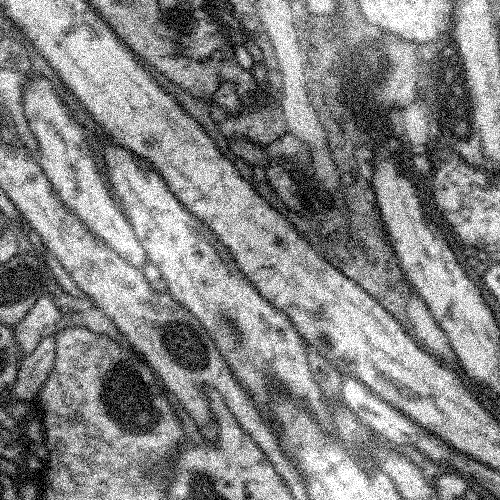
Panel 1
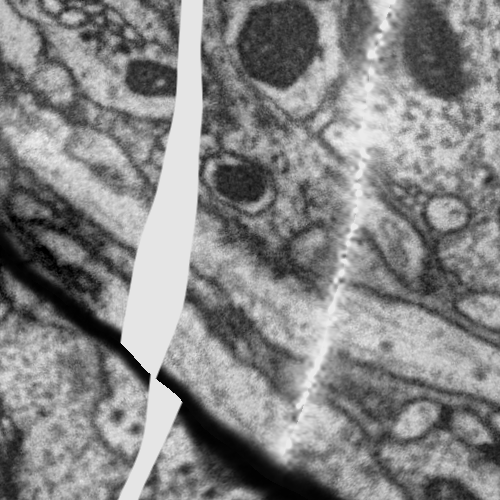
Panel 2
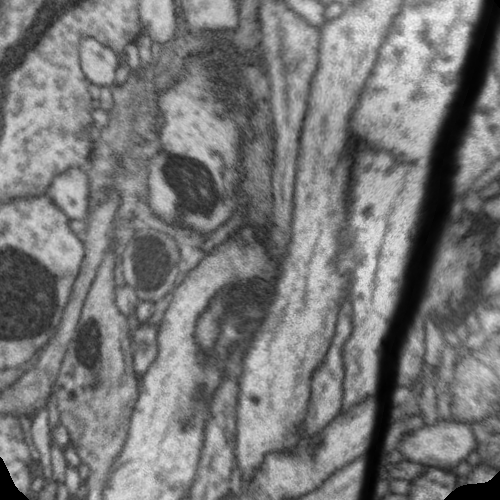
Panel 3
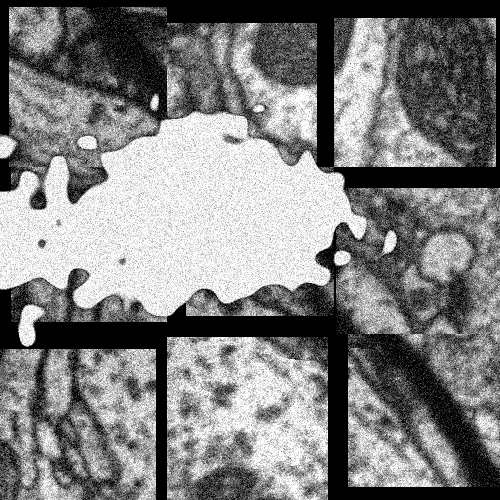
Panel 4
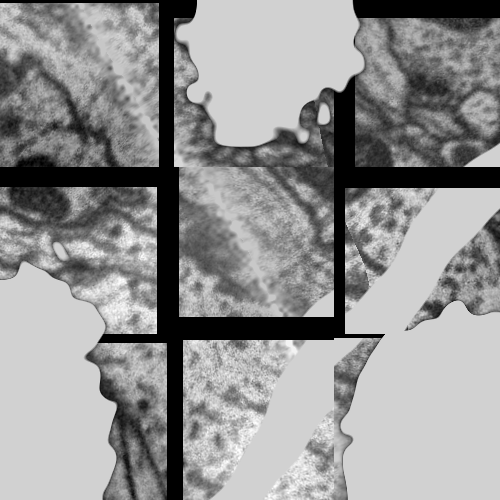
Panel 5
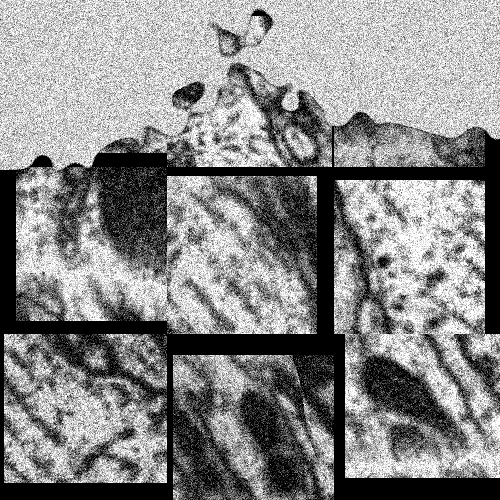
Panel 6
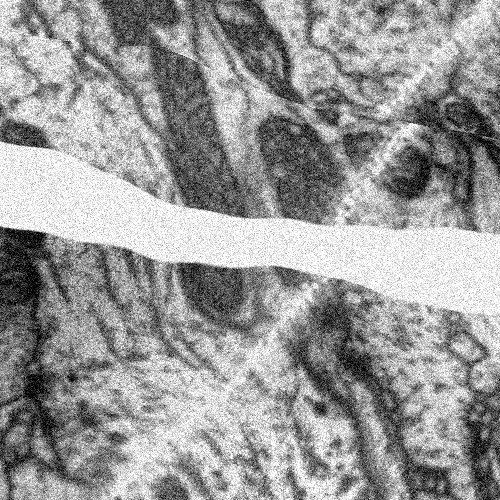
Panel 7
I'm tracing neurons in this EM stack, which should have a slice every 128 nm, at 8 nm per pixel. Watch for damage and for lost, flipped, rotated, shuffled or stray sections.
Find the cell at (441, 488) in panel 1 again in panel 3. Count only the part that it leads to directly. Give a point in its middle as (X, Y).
(309, 8)

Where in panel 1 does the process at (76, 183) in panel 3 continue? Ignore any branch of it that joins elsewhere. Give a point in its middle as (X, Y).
(422, 164)

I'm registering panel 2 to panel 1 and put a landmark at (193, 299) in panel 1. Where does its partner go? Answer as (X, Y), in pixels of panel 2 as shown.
(94, 295)

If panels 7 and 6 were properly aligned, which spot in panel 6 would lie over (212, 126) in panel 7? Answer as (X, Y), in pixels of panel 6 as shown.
(194, 415)

